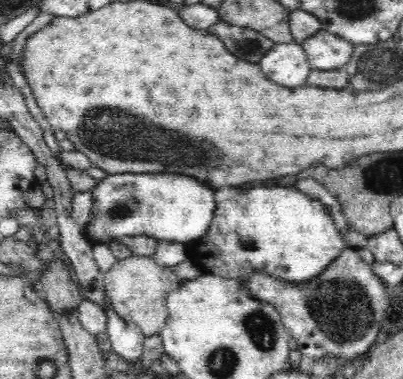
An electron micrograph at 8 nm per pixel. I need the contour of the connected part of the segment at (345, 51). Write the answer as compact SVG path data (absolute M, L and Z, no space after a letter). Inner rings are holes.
M320 30L301 42L312 69L336 70L348 63L353 55L355 45L350 41Z

